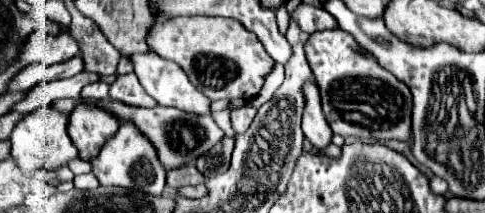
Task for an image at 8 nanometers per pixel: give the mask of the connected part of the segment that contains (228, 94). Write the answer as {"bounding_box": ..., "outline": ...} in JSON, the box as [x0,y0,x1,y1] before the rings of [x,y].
{"bounding_box":[147,17,275,101],"outline":[[[175,17],[157,21],[147,41],[157,55],[175,61],[191,83],[211,101],[251,101],[261,91],[265,77],[275,69],[275,61],[267,55],[261,41],[257,41],[257,35],[247,31],[239,21],[225,17]]]}

